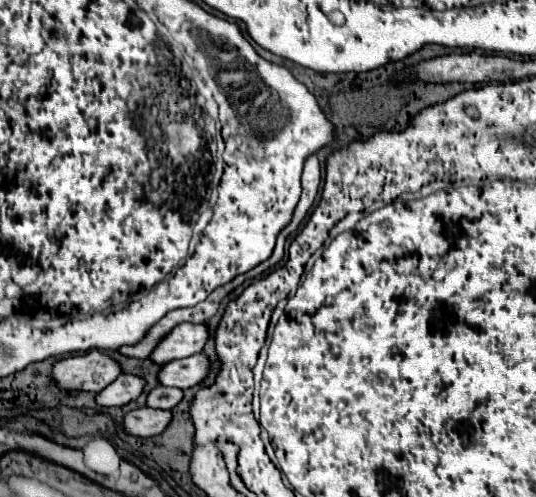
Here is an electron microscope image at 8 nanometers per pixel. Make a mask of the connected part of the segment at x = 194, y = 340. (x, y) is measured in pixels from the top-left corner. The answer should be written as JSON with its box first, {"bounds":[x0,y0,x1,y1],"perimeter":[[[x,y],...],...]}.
{"bounds":[149,324,209,366],"perimeter":[[[179,324],[161,338],[161,344],[151,352],[149,360],[163,366],[175,358],[187,358],[199,354],[209,338],[209,330],[205,324]]]}

